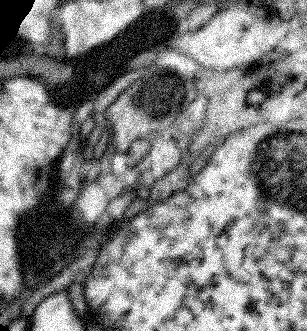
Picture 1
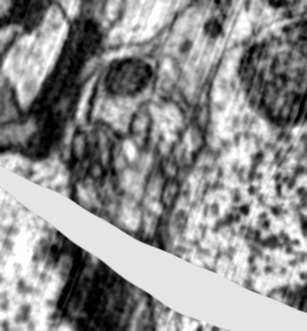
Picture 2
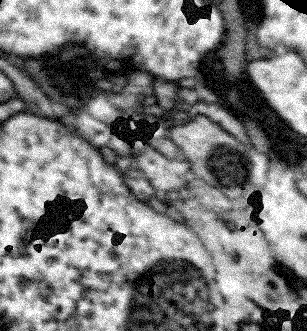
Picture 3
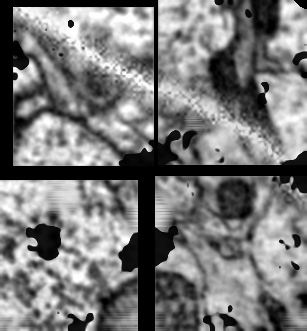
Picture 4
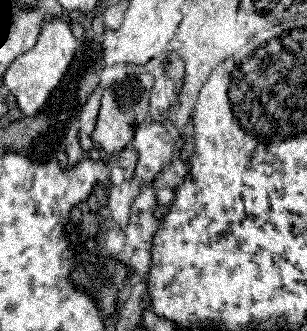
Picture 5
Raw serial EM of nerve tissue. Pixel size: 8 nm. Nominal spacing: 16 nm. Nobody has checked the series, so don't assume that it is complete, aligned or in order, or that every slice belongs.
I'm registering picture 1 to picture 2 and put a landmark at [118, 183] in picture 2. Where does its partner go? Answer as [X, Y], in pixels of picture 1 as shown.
[100, 177]

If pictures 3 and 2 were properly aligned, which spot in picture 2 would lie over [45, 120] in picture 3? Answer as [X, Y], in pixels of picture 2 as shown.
[151, 305]

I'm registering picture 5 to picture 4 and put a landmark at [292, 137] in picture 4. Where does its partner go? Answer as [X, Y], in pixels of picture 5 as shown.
[58, 57]

